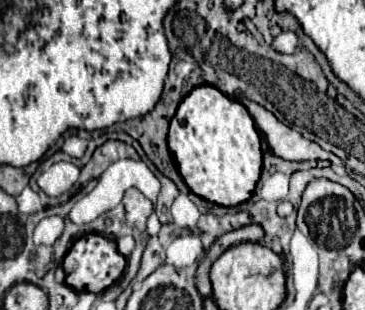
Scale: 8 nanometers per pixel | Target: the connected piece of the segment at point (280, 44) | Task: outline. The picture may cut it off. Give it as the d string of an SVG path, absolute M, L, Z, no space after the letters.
M283 31L273 39L271 47L277 53L293 53L297 49L297 35L293 31Z

